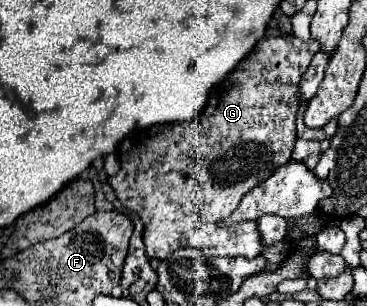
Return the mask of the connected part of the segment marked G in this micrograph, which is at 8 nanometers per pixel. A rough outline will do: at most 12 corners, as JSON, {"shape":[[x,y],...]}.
{"shape":[[267,37],[109,177],[145,253],[257,257],[223,221],[291,159],[315,41]]}

